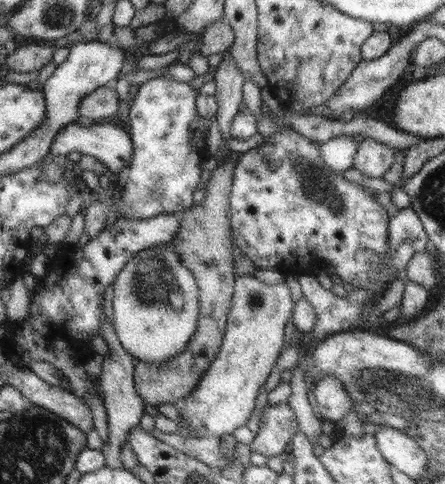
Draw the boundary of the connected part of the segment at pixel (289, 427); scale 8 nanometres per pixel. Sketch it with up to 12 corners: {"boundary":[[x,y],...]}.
{"boundary":[[268,406],[249,446],[264,457],[289,450],[299,422],[292,407]]}

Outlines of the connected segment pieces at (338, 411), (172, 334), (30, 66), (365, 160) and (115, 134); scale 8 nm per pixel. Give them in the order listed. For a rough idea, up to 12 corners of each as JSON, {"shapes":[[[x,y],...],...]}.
{"shapes":[[[334,375],[314,382],[323,420],[336,424],[354,409]],[[150,247],[114,283],[114,328],[138,361],[182,352],[200,314],[180,255]],[[20,44],[4,68],[40,71],[53,61],[54,49]],[[372,138],[359,142],[353,168],[382,178],[402,149]],[[71,123],[55,134],[54,156],[96,156],[122,176],[133,157],[124,128]]]}

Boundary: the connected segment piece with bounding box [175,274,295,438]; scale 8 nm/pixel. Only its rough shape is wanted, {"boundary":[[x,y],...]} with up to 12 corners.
{"boundary":[[235,274],[222,346],[175,404],[179,428],[252,416],[294,307],[285,281]]}

